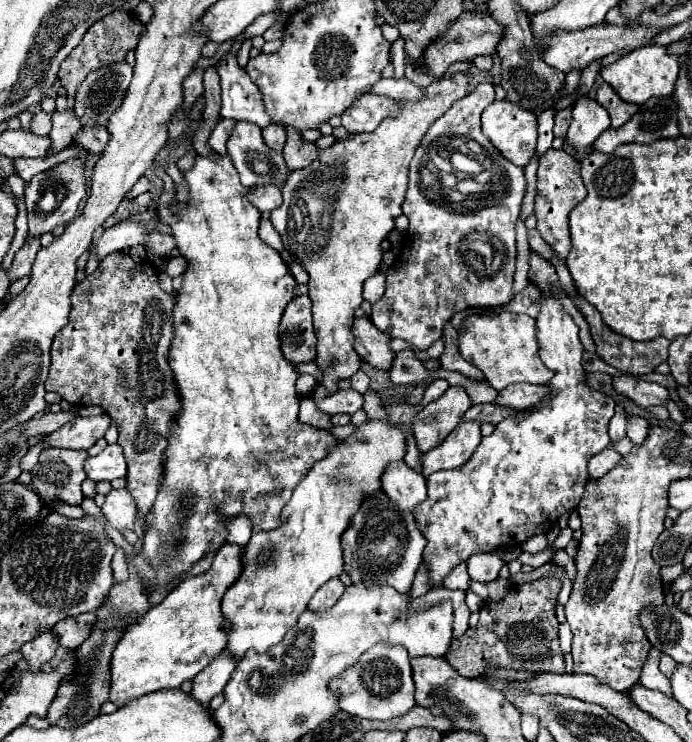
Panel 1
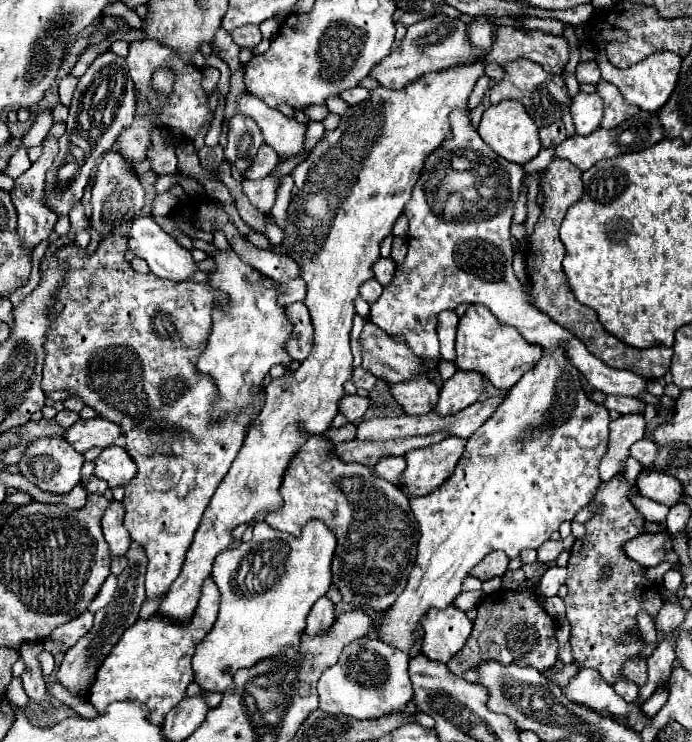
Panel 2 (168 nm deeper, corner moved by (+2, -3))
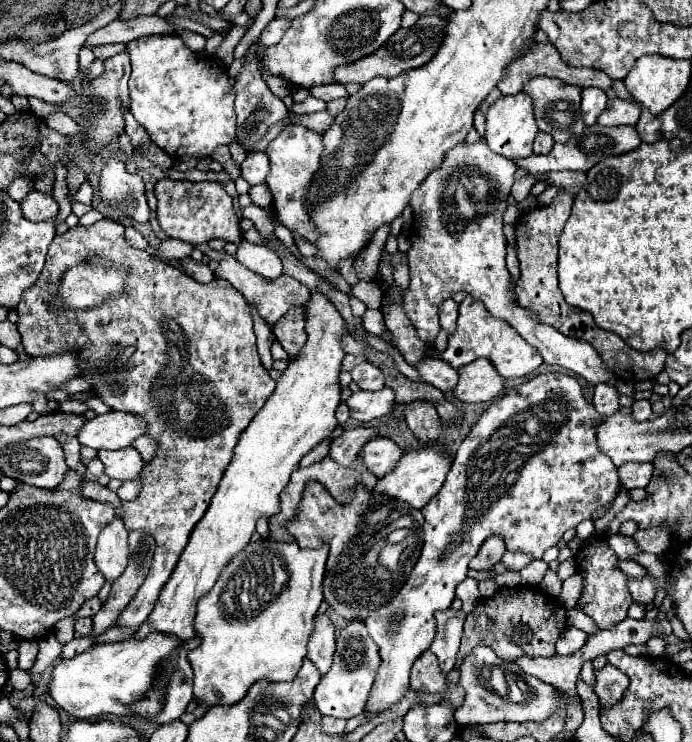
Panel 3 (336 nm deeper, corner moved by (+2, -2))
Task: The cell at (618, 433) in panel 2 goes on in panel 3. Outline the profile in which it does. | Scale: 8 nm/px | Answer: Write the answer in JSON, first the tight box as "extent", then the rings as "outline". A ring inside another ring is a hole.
{"extent":[632,401,652,421],"outline":[[[636,401],[632,405],[632,417],[634,421],[648,421],[652,417],[652,409],[650,409],[650,401]]]}

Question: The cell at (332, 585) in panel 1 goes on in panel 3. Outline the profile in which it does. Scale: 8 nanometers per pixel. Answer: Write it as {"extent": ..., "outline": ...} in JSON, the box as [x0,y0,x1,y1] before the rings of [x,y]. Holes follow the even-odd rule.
{"extent":[308,613,336,673],"outline":[[[326,613],[316,615],[312,637],[308,641],[308,659],[314,661],[314,665],[320,669],[320,673],[326,673],[332,665],[332,655],[336,649],[334,639],[334,623]]]}

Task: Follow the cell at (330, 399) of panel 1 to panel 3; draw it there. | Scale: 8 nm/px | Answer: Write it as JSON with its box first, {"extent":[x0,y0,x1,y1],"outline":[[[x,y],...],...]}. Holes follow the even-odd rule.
{"extent":[346,387,394,423],"outline":[[[388,387],[374,393],[358,391],[358,393],[352,393],[346,401],[346,405],[350,407],[350,417],[360,423],[368,423],[372,419],[384,417],[392,403],[394,403],[394,393]]]}

